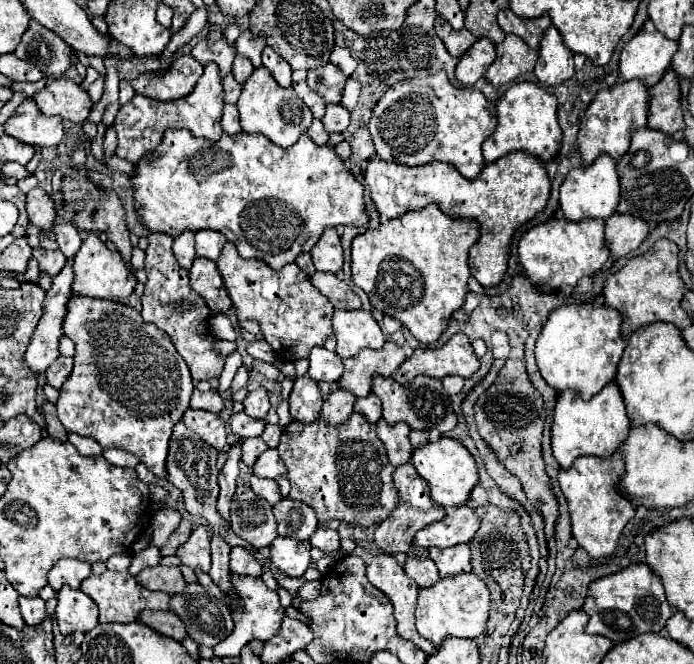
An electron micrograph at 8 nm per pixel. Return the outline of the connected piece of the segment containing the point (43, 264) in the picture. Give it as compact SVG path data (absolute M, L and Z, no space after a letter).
M42 247L32 249L32 255L38 259L40 263L40 271L48 273L48 275L58 275L62 271L62 267L66 265L66 257L62 255L62 251L48 251Z

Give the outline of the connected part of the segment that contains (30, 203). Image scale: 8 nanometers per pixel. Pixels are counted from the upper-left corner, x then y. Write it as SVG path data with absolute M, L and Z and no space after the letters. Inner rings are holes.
M34 187L26 195L26 211L28 211L28 219L32 225L42 227L44 231L52 229L54 219L56 219L56 211L54 211L54 203L46 195L46 191L42 191L40 187Z

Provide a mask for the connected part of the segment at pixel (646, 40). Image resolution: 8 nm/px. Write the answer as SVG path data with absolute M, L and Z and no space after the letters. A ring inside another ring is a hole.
M640 31L624 45L620 53L618 75L622 81L638 79L642 85L652 87L670 67L670 59L676 49L678 43L666 39L662 33Z

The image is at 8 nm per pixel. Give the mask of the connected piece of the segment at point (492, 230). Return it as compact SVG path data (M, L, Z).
M514 151L498 161L486 165L476 179L462 177L456 167L448 163L428 163L420 167L406 167L370 159L364 171L364 181L370 187L370 197L380 217L400 217L406 211L436 203L450 217L472 217L480 223L480 237L470 249L470 273L482 287L494 287L502 281L508 267L510 239L514 231L530 221L546 207L550 197L550 179L544 161L526 151Z

